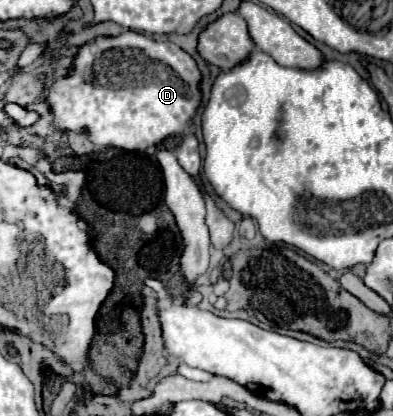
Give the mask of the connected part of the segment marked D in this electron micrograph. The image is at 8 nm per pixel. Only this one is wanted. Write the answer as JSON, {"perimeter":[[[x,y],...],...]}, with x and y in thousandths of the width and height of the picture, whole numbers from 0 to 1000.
{"perimeter":[[[313,77],[303,87],[252,87],[201,115],[176,173],[135,197],[120,250],[135,274],[135,298],[160,313],[221,322],[237,346],[293,351],[338,365],[369,365],[379,351],[415,341],[425,327],[461,322],[486,293],[506,245],[506,163],[496,144],[430,96],[389,96],[354,77]]]}

